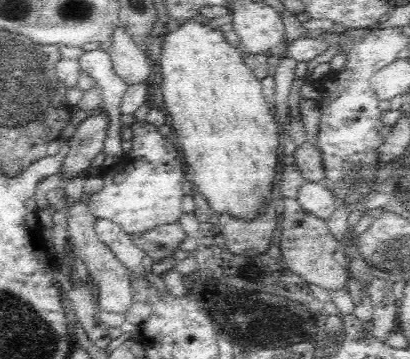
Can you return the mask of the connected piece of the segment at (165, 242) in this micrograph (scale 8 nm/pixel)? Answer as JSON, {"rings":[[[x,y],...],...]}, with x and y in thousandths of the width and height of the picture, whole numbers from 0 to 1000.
{"rings":[[[432,616],[412,627],[393,627],[344,660],[320,660],[320,666],[344,696],[354,699],[356,710],[378,727],[393,727],[407,710],[422,708],[427,694],[437,694],[437,682],[456,657],[459,652]]]}

